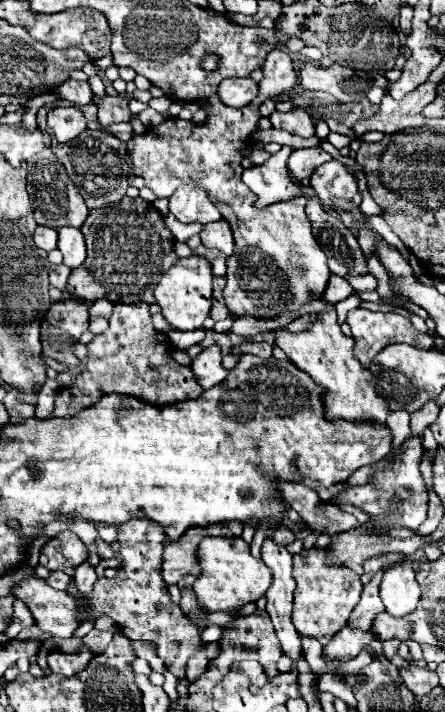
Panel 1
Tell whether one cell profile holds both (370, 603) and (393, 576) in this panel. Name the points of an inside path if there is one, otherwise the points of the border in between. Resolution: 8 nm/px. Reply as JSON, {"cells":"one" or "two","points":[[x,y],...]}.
{"cells":"two","points":[[385,569],[379,586],[379,594],[382,603],[384,604],[385,610]]}

